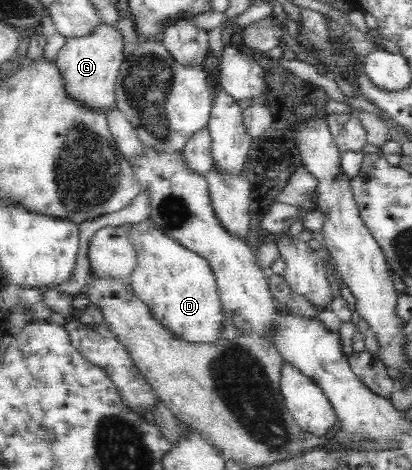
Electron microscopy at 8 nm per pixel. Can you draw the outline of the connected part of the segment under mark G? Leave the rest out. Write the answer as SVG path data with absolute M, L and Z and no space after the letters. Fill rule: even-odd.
M104 20L95 24L89 32L79 36L67 36L56 57L68 92L77 100L104 111L107 106L116 104L113 88L123 60L123 35L115 24L107 24Z

